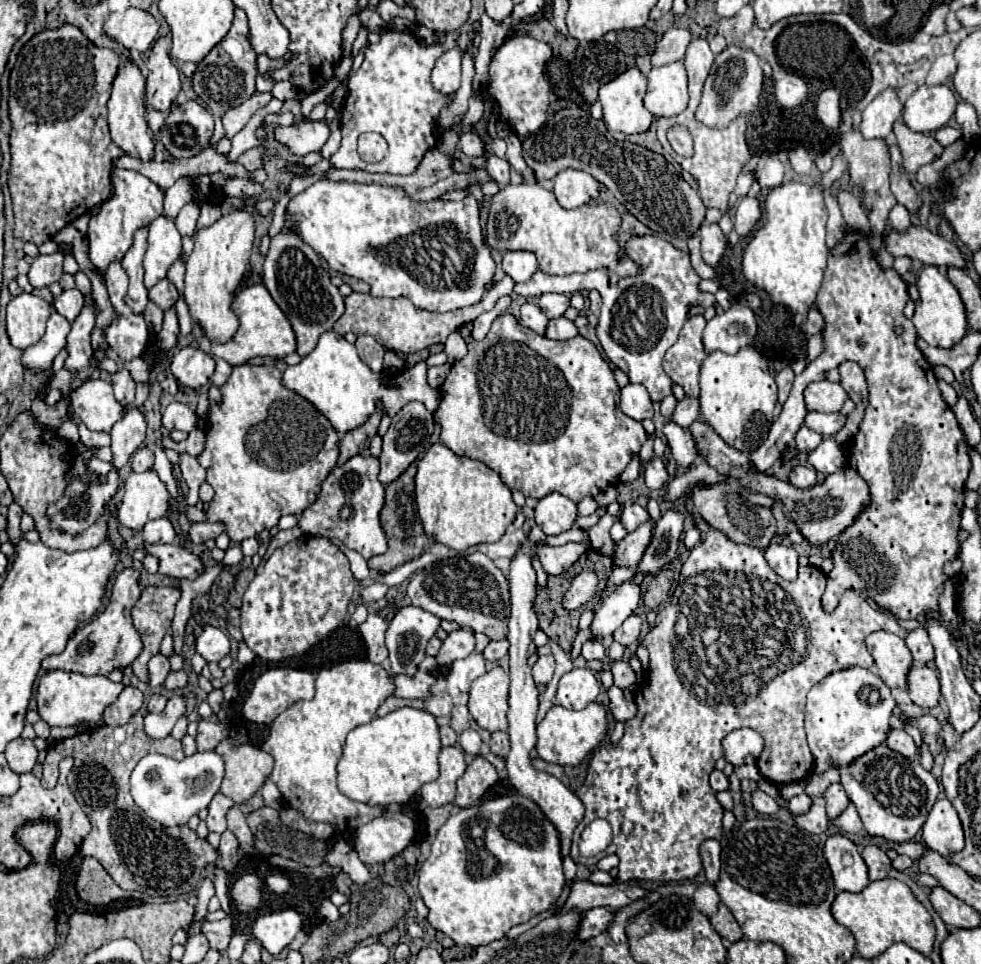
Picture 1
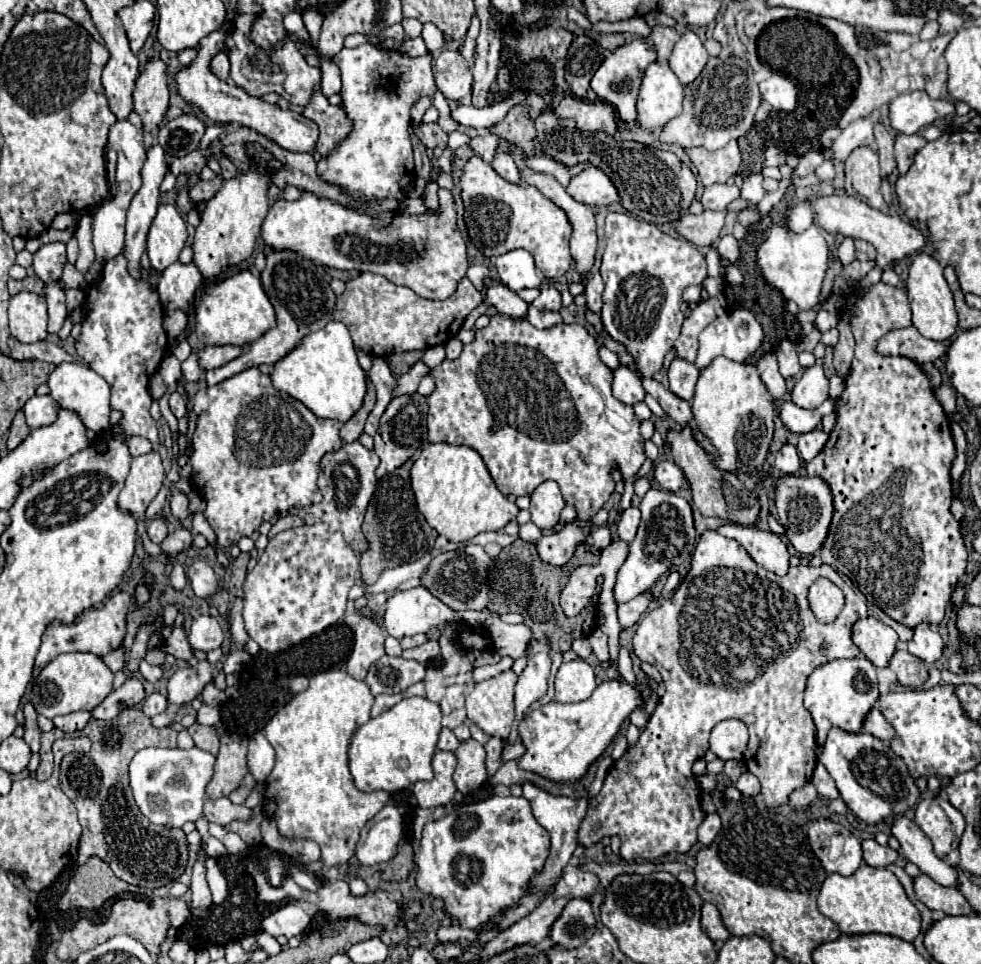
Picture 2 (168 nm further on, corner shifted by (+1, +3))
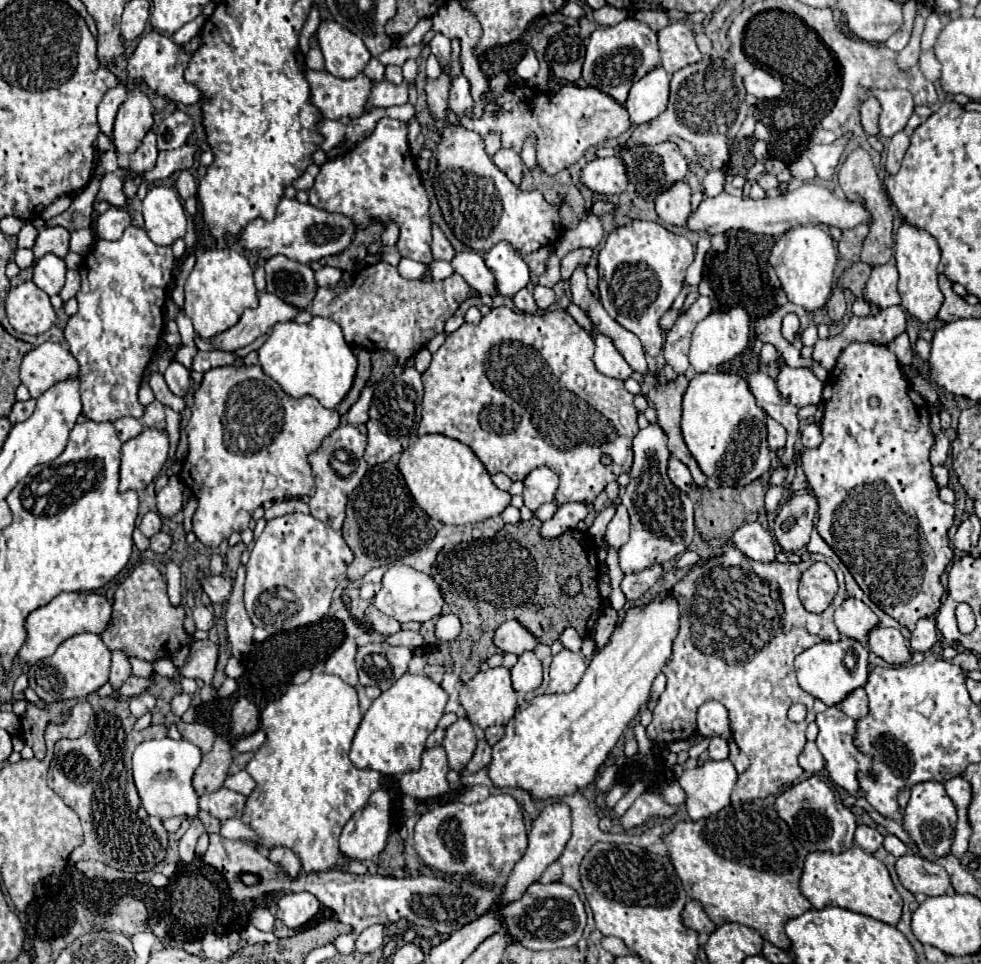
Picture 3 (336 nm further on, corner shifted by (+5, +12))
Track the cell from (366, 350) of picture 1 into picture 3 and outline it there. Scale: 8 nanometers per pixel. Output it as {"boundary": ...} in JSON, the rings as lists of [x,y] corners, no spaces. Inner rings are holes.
{"boundary":[[[365,386],[363,392],[361,392],[361,396],[357,398],[357,402],[353,404],[353,408],[349,408],[349,412],[345,414],[347,424],[359,426],[359,424],[365,424],[365,422],[367,422],[371,398],[373,398],[373,388],[371,388],[371,386]]]}

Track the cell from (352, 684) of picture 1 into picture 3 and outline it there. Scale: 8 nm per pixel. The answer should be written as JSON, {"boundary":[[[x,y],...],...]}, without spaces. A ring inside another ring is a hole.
{"boundary":[[[313,674],[309,682],[301,686],[291,684],[279,700],[267,704],[261,712],[261,730],[267,740],[257,748],[253,760],[247,764],[247,772],[257,786],[247,796],[245,812],[239,816],[239,820],[243,820],[257,834],[261,850],[271,850],[275,846],[293,850],[305,872],[335,868],[341,856],[337,840],[345,822],[367,804],[375,790],[381,788],[381,774],[375,774],[369,768],[361,770],[349,760],[351,740],[361,718],[363,714],[359,710],[357,690],[333,674]]]}

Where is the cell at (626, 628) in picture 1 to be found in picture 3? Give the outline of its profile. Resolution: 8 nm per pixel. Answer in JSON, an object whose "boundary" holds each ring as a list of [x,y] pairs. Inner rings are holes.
{"boundary":[[[655,564],[653,568],[645,568],[641,572],[627,574],[621,582],[621,590],[623,590],[625,598],[627,600],[637,600],[641,594],[645,594],[657,582],[657,578],[661,574],[663,574],[663,568],[659,564]]]}

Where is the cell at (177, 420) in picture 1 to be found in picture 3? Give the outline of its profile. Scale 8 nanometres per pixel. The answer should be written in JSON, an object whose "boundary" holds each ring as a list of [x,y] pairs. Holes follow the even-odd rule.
{"boundary":[[[171,362],[165,372],[165,382],[175,396],[185,396],[191,388],[191,370],[179,362]]]}

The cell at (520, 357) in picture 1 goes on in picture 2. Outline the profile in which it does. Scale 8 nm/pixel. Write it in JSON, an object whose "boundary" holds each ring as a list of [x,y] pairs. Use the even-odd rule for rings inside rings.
{"boundary":[[[497,313],[497,315],[493,315],[491,317],[491,321],[489,321],[489,325],[485,327],[485,329],[481,329],[481,331],[477,331],[477,335],[475,335],[475,339],[469,343],[469,345],[465,345],[463,347],[463,353],[461,353],[461,357],[459,359],[455,359],[455,361],[443,361],[439,367],[435,367],[433,369],[433,377],[435,377],[435,383],[437,383],[437,389],[435,389],[435,393],[431,393],[429,397],[427,397],[427,403],[429,403],[429,415],[427,415],[427,427],[429,427],[429,441],[431,443],[453,443],[453,445],[467,445],[467,447],[471,447],[471,449],[475,449],[481,457],[483,457],[483,461],[485,461],[485,465],[487,465],[487,469],[489,469],[489,473],[491,473],[491,477],[493,477],[493,481],[497,483],[497,487],[505,493],[505,495],[531,495],[543,481],[547,481],[547,479],[553,479],[553,481],[557,481],[559,483],[559,487],[561,487],[561,493],[563,493],[563,497],[565,497],[565,501],[567,501],[567,505],[573,505],[573,507],[577,507],[577,517],[579,519],[591,519],[605,503],[607,503],[607,499],[611,497],[611,493],[615,491],[615,481],[613,481],[613,477],[611,477],[611,473],[615,471],[615,469],[619,469],[621,473],[623,473],[623,479],[627,479],[627,477],[631,477],[631,475],[635,475],[639,469],[641,469],[641,465],[645,463],[645,453],[643,453],[643,437],[641,437],[641,433],[639,433],[639,419],[635,417],[635,413],[633,413],[633,407],[629,407],[629,405],[623,405],[621,401],[617,401],[613,395],[611,395],[611,385],[613,385],[613,371],[599,359],[599,343],[597,343],[597,339],[595,337],[591,337],[589,333],[587,333],[587,329],[583,327],[583,325],[577,325],[577,323],[573,323],[573,325],[567,325],[567,323],[561,323],[561,325],[555,325],[555,327],[551,327],[551,329],[543,329],[543,331],[539,331],[539,329],[535,329],[527,319],[513,319],[513,317],[507,317],[507,315],[501,315],[501,313]]]}

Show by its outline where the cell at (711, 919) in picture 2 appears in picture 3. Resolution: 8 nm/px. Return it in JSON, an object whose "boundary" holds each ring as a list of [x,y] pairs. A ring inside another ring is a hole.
{"boundary":[[[689,900],[681,912],[681,918],[683,918],[683,924],[695,932],[705,932],[705,934],[711,934],[715,930],[715,924],[709,920],[709,916],[705,914],[705,910],[701,908],[701,904]]]}

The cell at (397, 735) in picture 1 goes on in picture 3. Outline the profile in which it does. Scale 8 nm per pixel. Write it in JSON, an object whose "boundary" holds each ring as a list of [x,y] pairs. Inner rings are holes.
{"boundary":[[[405,672],[389,690],[371,704],[365,712],[351,746],[351,762],[357,768],[371,768],[381,774],[403,774],[421,766],[427,736],[437,728],[447,704],[447,692],[429,676]]]}

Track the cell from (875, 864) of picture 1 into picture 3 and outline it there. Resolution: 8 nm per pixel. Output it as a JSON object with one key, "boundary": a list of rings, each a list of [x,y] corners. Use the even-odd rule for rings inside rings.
{"boundary":[[[859,824],[857,830],[855,830],[855,838],[853,838],[853,844],[863,848],[865,852],[875,852],[881,844],[883,844],[883,836],[871,828],[871,826],[865,826],[865,824]]]}

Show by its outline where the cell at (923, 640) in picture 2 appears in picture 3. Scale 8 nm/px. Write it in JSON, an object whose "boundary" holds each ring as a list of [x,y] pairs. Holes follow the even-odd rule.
{"boundary":[[[927,616],[917,622],[917,628],[911,634],[911,650],[915,652],[927,652],[937,642],[937,628],[935,618]]]}

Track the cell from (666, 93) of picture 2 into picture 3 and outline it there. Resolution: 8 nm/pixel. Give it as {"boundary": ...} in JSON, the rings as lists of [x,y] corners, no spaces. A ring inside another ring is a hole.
{"boundary":[[[657,66],[629,90],[625,108],[629,110],[635,126],[657,118],[667,108],[669,98],[669,74],[663,66]]]}

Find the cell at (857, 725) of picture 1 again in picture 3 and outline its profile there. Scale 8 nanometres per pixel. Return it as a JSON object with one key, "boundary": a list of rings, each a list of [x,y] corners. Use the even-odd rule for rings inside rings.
{"boundary":[[[841,636],[837,642],[819,642],[795,658],[795,672],[799,686],[815,698],[821,698],[827,706],[837,706],[851,690],[865,684],[869,674],[869,648],[859,640]]]}

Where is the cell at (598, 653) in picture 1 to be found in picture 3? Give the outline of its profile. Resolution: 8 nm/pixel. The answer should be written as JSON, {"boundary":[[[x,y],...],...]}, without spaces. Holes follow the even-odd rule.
{"boundary":[[[565,628],[563,634],[559,636],[559,640],[561,640],[563,648],[567,648],[571,652],[579,652],[581,650],[581,636],[577,634],[575,628]]]}

